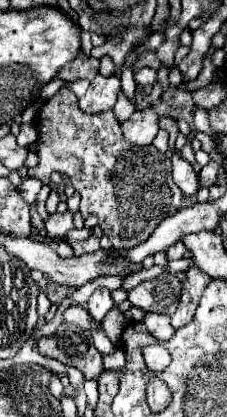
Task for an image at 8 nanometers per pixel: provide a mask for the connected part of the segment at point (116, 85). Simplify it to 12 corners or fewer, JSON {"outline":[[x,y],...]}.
{"outline":[[97,74],[81,98],[83,112],[111,110],[119,76]]}

